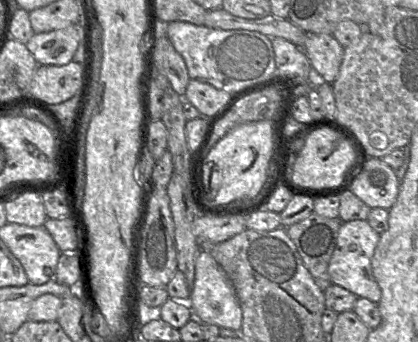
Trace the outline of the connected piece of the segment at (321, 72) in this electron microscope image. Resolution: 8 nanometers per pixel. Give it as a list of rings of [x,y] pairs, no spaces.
[[[306,33],[303,47],[316,78],[332,84],[342,62],[344,48],[332,34]]]

